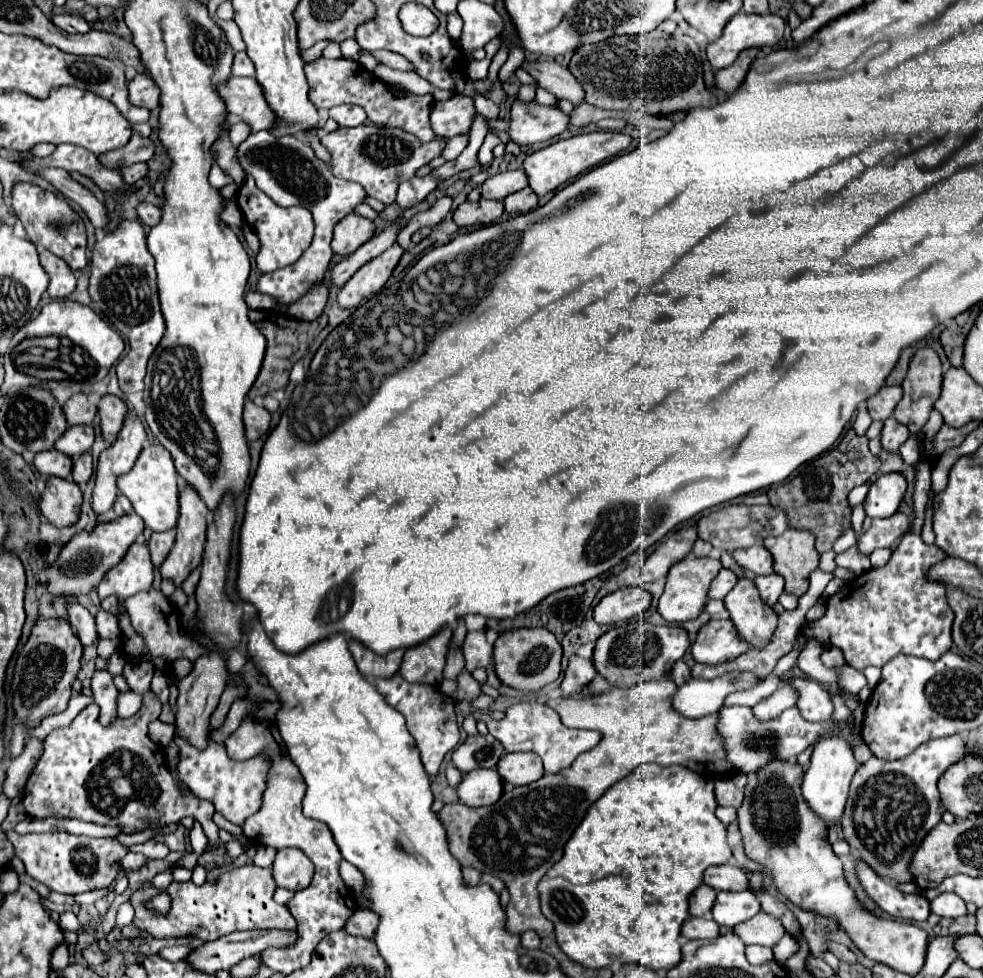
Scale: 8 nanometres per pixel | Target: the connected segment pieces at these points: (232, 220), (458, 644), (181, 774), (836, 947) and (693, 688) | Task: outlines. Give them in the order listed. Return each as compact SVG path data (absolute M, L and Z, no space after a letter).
M226 200L226 208L224 208L224 212L222 212L220 218L222 218L228 226L242 226L242 222L244 222L240 208L238 208L232 200Z
M458 620L458 628L454 630L452 642L450 642L450 652L448 652L448 660L446 660L446 668L444 668L444 678L456 680L460 676L460 672L464 670L464 654L462 654L462 642L466 636L466 626L464 620Z
M174 738L174 742L180 746L180 764L178 764L178 778L196 794L196 798L210 800L226 820L232 824L242 824L244 818L256 814L260 810L262 802L262 792L266 786L266 772L268 772L268 762L264 756L256 756L248 762L232 762L224 754L222 744L214 744L212 740L208 742L208 750L192 750L192 746L184 746L180 738Z
M830 942L830 944L828 944L828 948L830 948L830 952L832 952L832 954L836 954L836 956L838 956L838 960L842 960L842 962L858 962L856 954L854 954L850 948L842 946L842 944Z
M732 672L714 680L690 678L676 690L672 706L686 718L700 718L718 712L728 694L754 688L756 682L758 678L748 672Z

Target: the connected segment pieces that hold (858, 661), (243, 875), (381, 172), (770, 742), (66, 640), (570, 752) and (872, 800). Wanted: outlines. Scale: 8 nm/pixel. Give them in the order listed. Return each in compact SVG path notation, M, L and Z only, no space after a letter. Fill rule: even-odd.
M924 460L916 462L916 486L912 494L914 520L910 530L902 536L892 558L882 568L872 568L862 576L848 580L826 604L826 612L820 620L806 622L800 630L800 648L808 640L820 644L830 642L844 652L846 664L863 671L866 666L882 668L898 654L912 654L926 660L936 660L952 646L952 610L946 602L944 586L936 582L924 582L928 566L934 566L946 554L938 546L928 546L920 538L924 524L924 510L930 502L930 474L932 466Z
M244 866L234 872L228 872L218 878L216 884L202 884L196 886L194 882L172 882L168 886L168 894L172 898L172 908L168 916L148 914L140 902L148 900L158 890L144 882L132 896L130 904L136 912L136 926L152 936L170 938L170 936L198 936L202 940L216 940L236 930L268 930L268 928L282 928L294 930L296 920L292 918L290 910L282 904L274 902L276 884L272 880L272 868L258 868L258 866ZM146 912L146 914L144 914Z
M362 124L354 128L338 128L320 138L322 146L330 152L330 170L336 178L344 178L360 184L368 196L380 200L382 204L394 204L396 188L410 180L418 168L428 164L432 158L440 156L446 140L438 138L436 142L422 144L418 138L404 134L404 130Z
M724 706L720 710L720 718L718 718L718 732L724 738L724 744L728 750L728 760L744 774L754 774L756 768L768 764L772 758L782 758L782 760L794 762L796 756L802 750L806 750L816 738L842 736L852 744L850 728L840 728L840 726L836 726L834 720L812 724L802 718L802 714L796 706L784 710L778 718L768 720L768 722L756 720L752 710L746 706L728 706L728 708Z
M38 620L34 624L28 642L16 658L14 678L10 684L14 714L28 732L34 730L46 716L66 710L72 694L72 682L80 670L80 658L82 644L66 620Z
M518 702L514 706L510 706L506 710L504 720L494 720L488 712L478 712L474 710L472 716L476 720L484 720L488 726L488 732L502 742L506 752L524 752L530 750L534 754L538 754L544 762L544 770L548 774L558 774L564 768L570 768L572 762L576 760L578 754L590 750L592 746L596 746L600 742L600 734L592 732L592 730L574 730L574 728L566 728L560 722L560 716L546 704L540 702Z
M952 734L928 740L900 760L888 762L872 756L856 770L842 816L842 832L852 850L858 850L858 856L880 876L888 876L896 884L912 880L912 874L908 874L908 862L916 846L920 846L924 836L944 814L936 782L948 766L958 762L964 748L964 738Z

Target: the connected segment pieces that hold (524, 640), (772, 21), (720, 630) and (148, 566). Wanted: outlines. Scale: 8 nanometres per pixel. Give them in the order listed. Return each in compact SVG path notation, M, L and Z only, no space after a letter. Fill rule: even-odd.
M546 628L508 630L500 634L498 640L494 642L494 664L496 664L496 676L504 686L510 686L522 692L534 692L554 682L560 676L562 644Z
M736 14L724 28L722 36L706 46L706 58L714 70L730 66L740 50L752 46L772 46L784 34L784 20L774 14Z
M710 620L698 632L692 644L692 656L702 664L720 664L738 658L750 646L740 638L732 620Z
M136 542L126 552L126 560L114 566L98 584L96 588L98 596L100 600L108 596L118 596L120 600L126 600L128 596L152 586L152 578L154 578L152 572L154 572L154 564L150 560L146 544Z

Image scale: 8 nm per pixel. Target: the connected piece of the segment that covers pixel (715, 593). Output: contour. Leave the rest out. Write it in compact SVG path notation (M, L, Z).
M722 568L710 586L710 598L724 598L734 588L736 582L738 582L738 576L732 570Z

